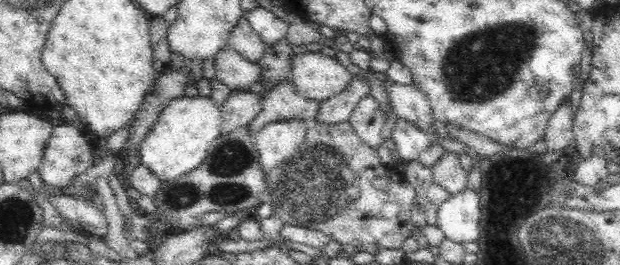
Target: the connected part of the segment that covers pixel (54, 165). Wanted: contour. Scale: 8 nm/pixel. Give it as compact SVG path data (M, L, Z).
M59 124L53 127L49 138L46 140L42 163L40 163L37 172L44 184L63 188L68 186L76 175L85 173L90 165L96 162L97 156L94 141L81 127L71 124Z

